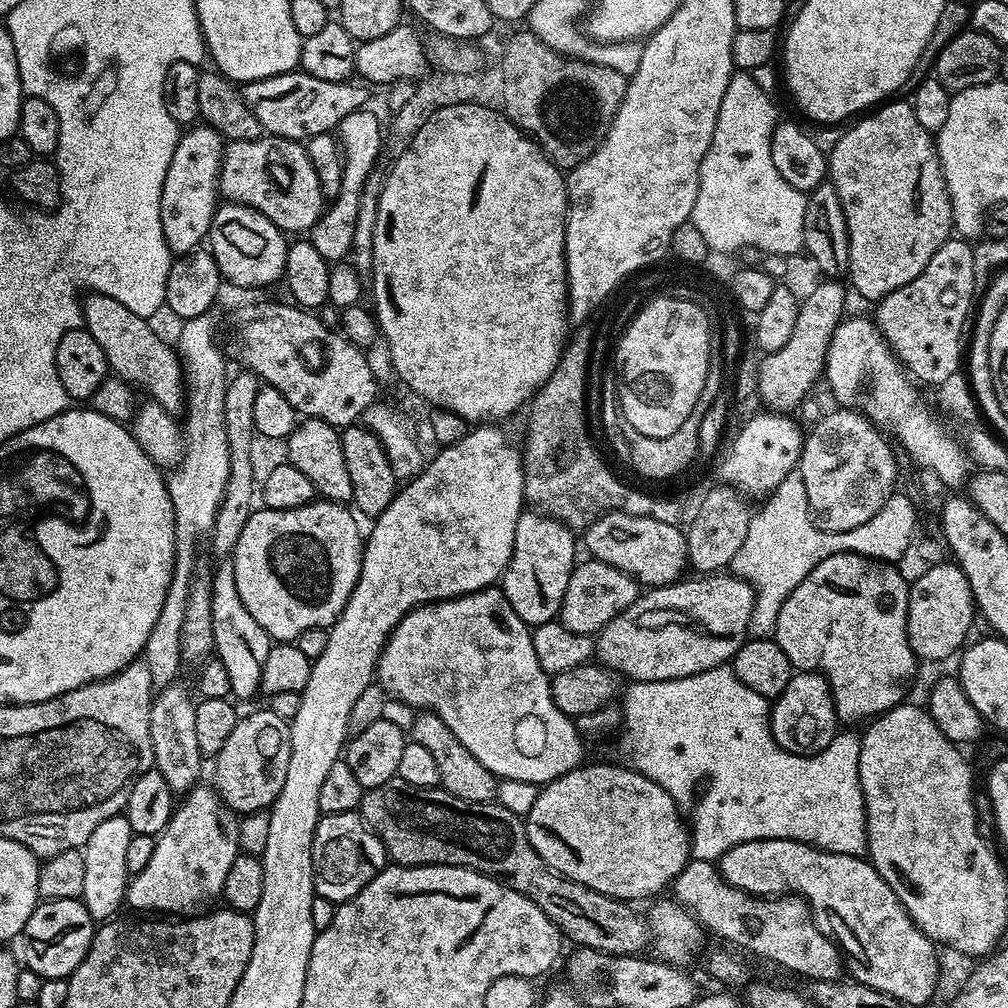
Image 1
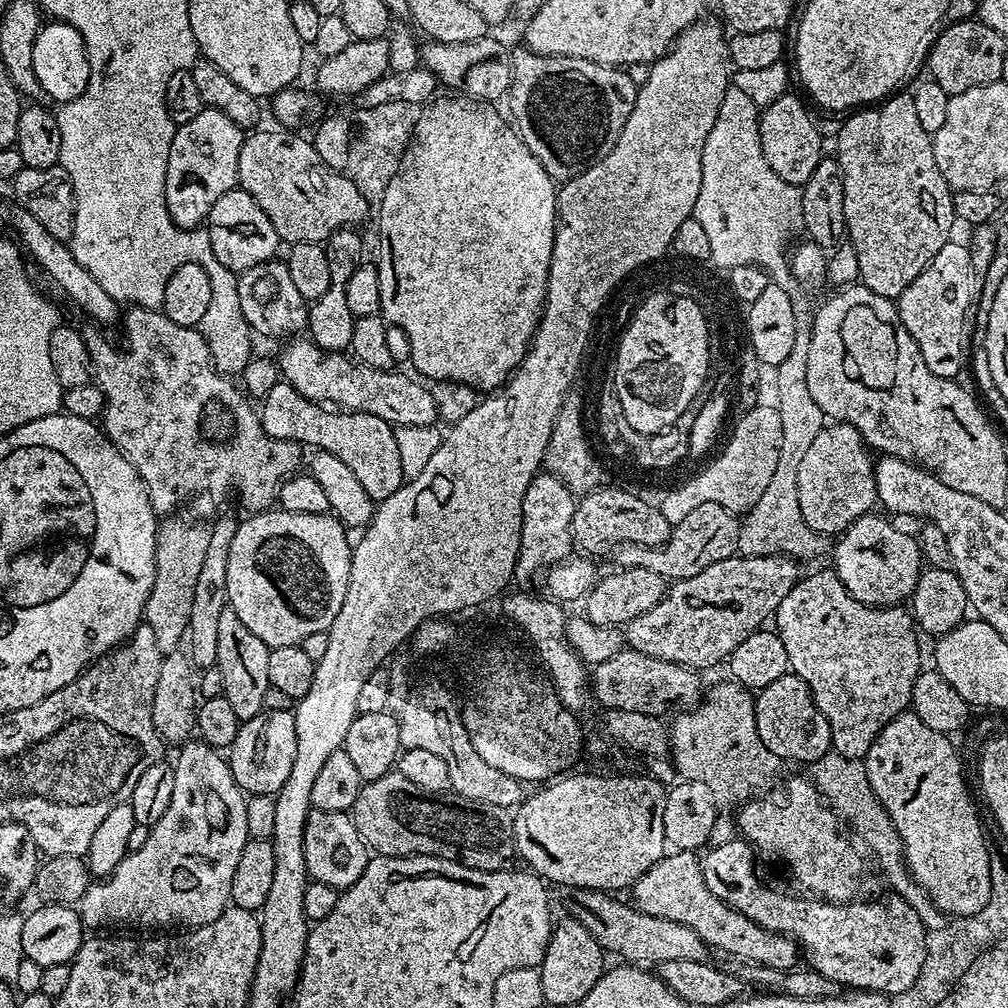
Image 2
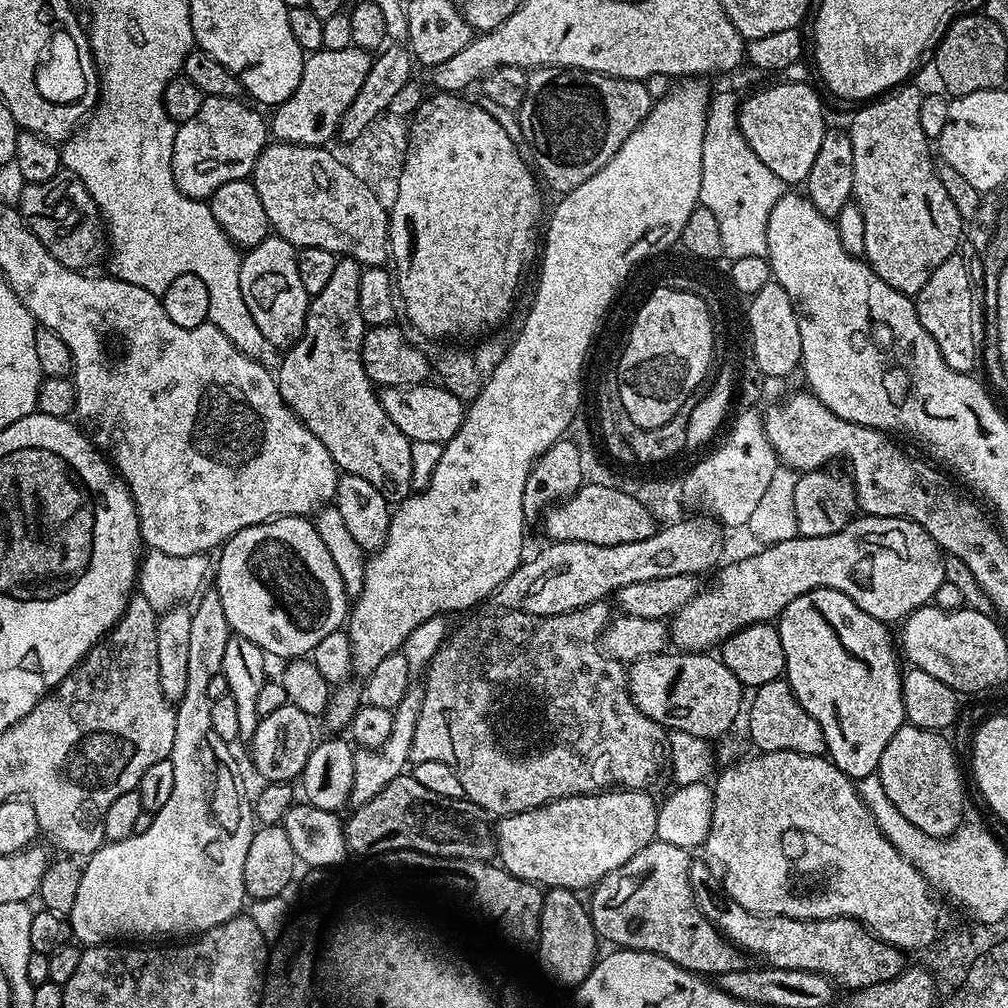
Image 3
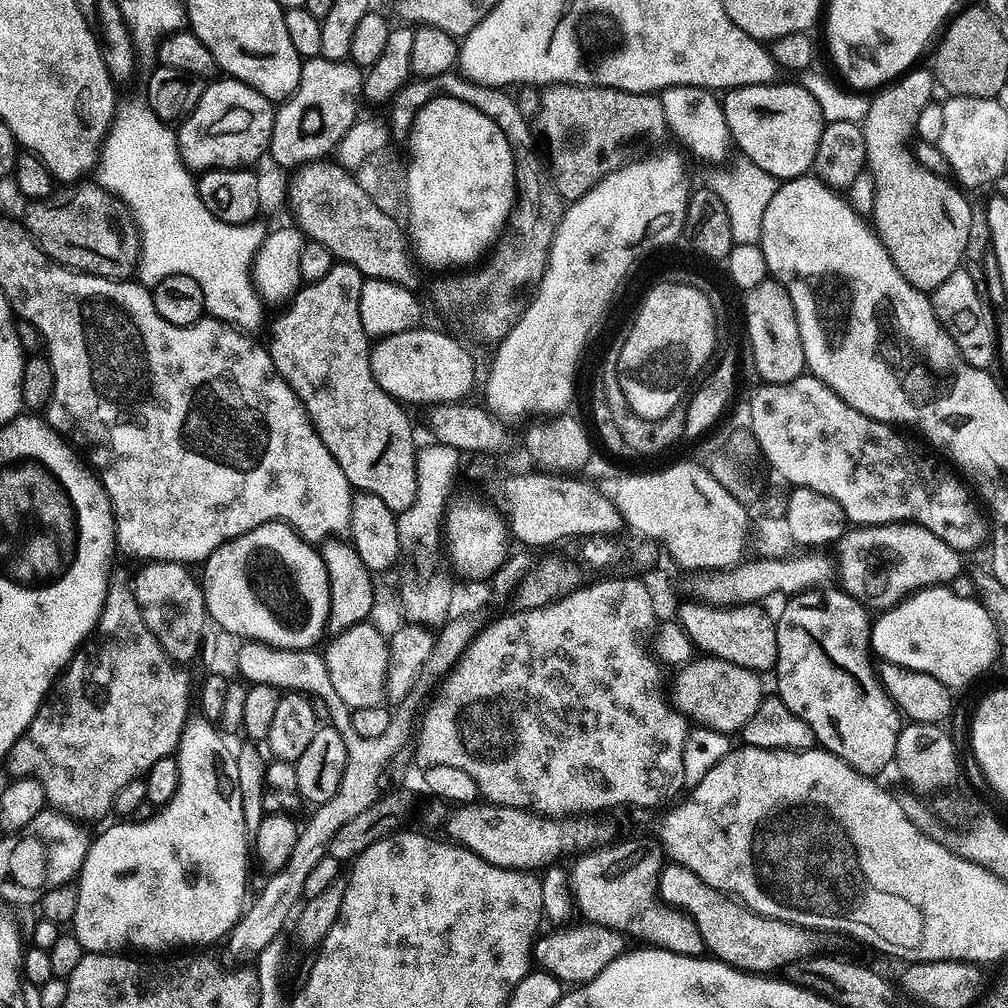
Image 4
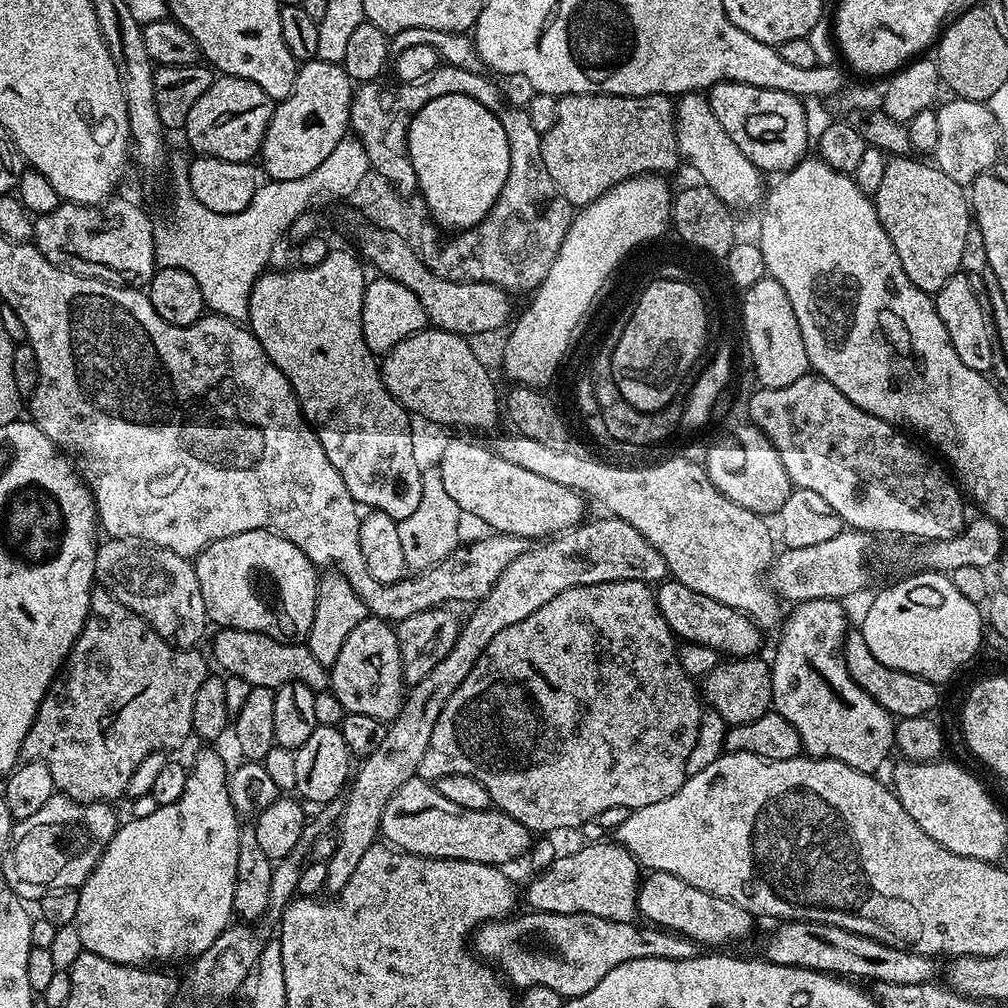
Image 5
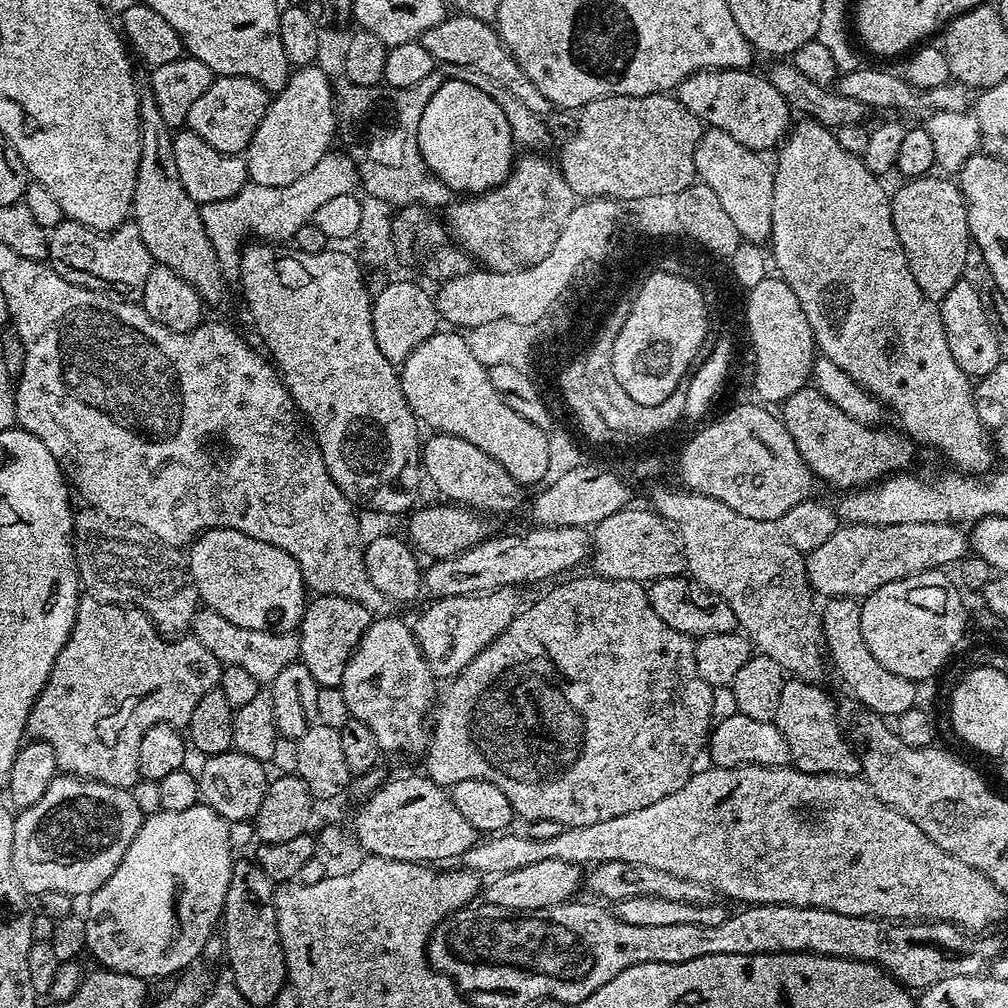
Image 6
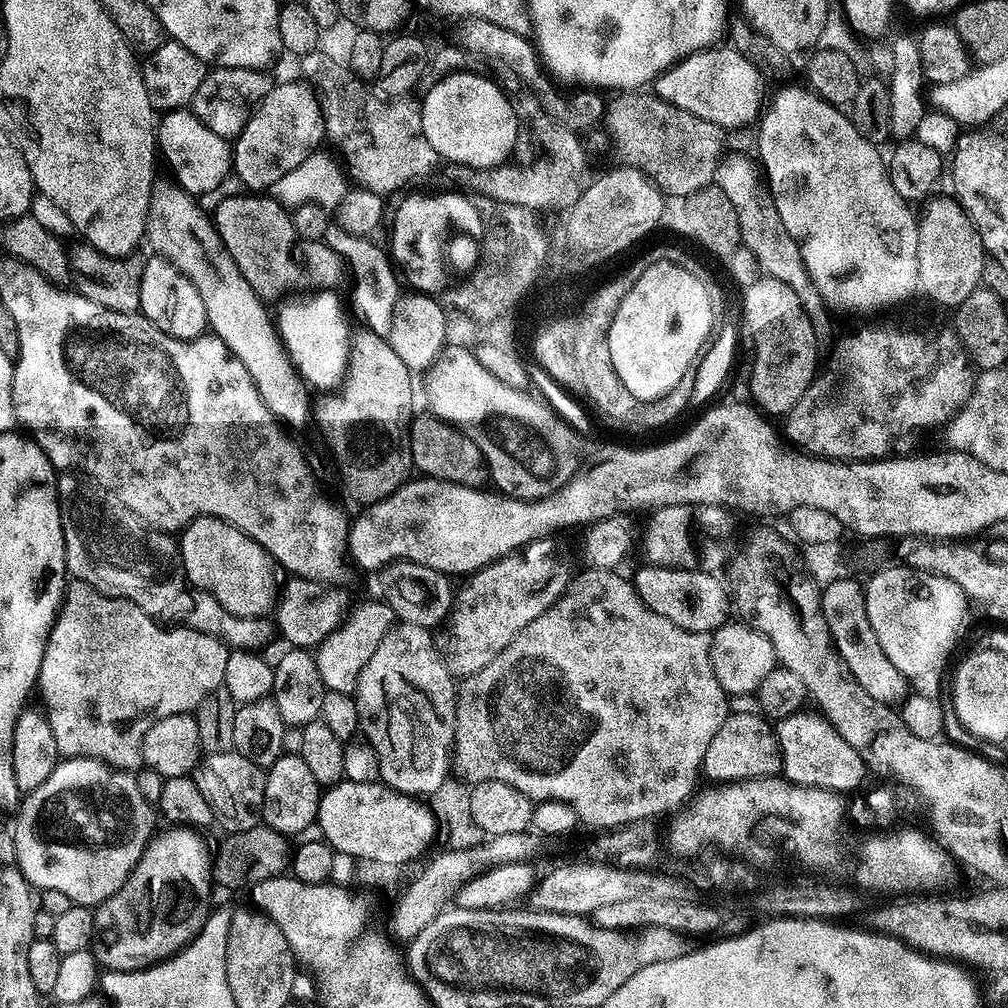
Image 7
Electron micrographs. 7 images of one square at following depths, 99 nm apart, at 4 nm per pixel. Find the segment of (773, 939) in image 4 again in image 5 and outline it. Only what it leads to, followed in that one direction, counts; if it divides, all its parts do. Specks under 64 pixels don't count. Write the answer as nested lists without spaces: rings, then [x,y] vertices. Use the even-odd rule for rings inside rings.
[[[649,871],[641,879],[636,890],[636,911],[645,916],[649,925],[670,932],[680,932],[683,936],[704,944],[724,944],[727,940],[740,940],[752,932],[753,913],[726,898],[706,894],[690,882],[682,882],[674,874]]]

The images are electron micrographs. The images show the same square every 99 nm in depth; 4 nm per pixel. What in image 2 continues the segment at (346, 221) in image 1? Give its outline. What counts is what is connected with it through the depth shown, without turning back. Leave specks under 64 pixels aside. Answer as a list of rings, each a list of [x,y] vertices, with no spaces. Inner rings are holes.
[[[352,226],[340,228],[324,244],[326,258],[330,258],[332,285],[330,290],[326,290],[326,294],[322,294],[322,298],[311,301],[306,332],[312,335],[310,337],[311,343],[317,348],[324,349],[325,352],[338,352],[347,349],[352,342],[356,317],[352,315],[350,305],[346,302],[344,287],[346,282],[350,282],[350,274],[354,274],[356,267],[365,259],[364,240],[356,231],[357,229]]]

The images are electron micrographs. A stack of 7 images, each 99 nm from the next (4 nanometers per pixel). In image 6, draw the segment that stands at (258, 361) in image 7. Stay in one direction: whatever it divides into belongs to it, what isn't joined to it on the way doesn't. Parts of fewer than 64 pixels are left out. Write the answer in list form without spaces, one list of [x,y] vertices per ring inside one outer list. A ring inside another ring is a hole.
[[[151,90],[140,92],[138,122],[140,123],[138,130],[140,149],[138,150],[138,174],[134,182],[131,219],[138,226],[138,230],[142,234],[142,242],[146,242],[146,250],[150,250],[153,261],[159,267],[174,270],[174,274],[178,274],[183,280],[190,282],[190,286],[194,286],[194,290],[200,295],[200,299],[205,305],[216,304],[224,296],[225,273],[216,262],[212,243],[204,229],[204,223],[200,217],[201,205],[194,203],[190,194],[186,194],[186,186],[182,186],[182,178],[178,178],[178,162],[174,162],[174,146],[172,145],[174,132],[173,129],[166,126],[166,122],[162,122],[162,114],[158,111]]]

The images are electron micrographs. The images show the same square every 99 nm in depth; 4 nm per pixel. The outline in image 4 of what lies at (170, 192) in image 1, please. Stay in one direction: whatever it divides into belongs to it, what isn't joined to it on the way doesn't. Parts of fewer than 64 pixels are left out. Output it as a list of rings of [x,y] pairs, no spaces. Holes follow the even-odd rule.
[[[216,78],[205,87],[198,106],[182,121],[176,132],[180,157],[193,173],[203,174],[217,168],[248,168],[269,151],[276,121],[273,101],[240,80]]]

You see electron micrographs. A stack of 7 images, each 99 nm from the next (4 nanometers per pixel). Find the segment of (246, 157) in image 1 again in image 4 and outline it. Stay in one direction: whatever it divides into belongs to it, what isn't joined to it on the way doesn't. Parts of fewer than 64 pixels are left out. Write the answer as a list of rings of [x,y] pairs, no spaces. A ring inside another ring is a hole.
[[[327,159],[313,160],[311,164],[301,164],[291,173],[292,185],[288,188],[288,204],[292,207],[293,218],[296,219],[292,219],[295,227],[299,228],[307,239],[326,246],[326,250],[330,250],[330,254],[337,261],[354,266],[364,277],[389,280],[413,290],[419,289],[420,276],[416,273],[417,265],[410,255],[405,229],[396,225],[397,217],[376,206],[368,188],[360,184],[349,169],[341,168],[336,162],[328,163]]]

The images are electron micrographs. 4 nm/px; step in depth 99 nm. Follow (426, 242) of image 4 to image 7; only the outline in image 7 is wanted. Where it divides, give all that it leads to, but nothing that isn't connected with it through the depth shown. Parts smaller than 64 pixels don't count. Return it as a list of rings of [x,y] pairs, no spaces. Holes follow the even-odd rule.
[[[452,72],[435,81],[432,84],[433,88],[422,96],[421,130],[426,142],[430,142],[430,146],[439,154],[441,161],[449,160],[452,166],[496,168],[512,155],[512,147],[515,146],[516,120],[508,102],[509,95],[505,91],[502,92],[494,81],[487,80],[485,76],[477,72]]]

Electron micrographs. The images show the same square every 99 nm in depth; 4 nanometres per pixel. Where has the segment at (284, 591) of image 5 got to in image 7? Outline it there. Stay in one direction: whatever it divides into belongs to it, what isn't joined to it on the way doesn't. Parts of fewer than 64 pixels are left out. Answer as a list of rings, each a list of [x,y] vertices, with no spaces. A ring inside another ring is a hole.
[[[199,516],[189,522],[179,533],[180,561],[184,564],[184,574],[187,583],[193,589],[209,592],[230,612],[236,616],[267,617],[275,609],[278,599],[278,584],[276,588],[277,565],[272,555],[261,544],[254,542],[242,530],[230,526],[222,518],[213,516]]]

